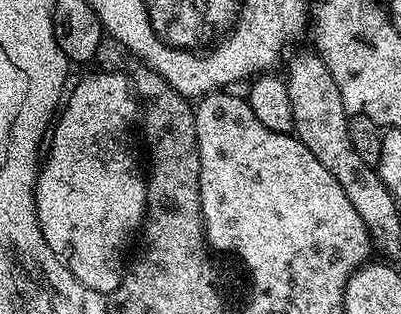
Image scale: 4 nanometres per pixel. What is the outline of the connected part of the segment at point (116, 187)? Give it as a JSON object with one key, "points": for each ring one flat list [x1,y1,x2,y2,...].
{"points":[[98,70,95,73,95,76,84,77,75,86,74,93,72,88,53,125,44,152,44,163,38,170,34,197,40,230,44,234,44,242,52,246,52,254,66,263,68,270,72,270,74,277,84,287,109,294,120,286,124,275,122,247,129,242,133,232,135,235,141,229,142,221,146,218,146,176,134,169,134,156,126,152,124,145,118,144,114,148,114,132,124,131,140,116,140,104,130,78,120,72]]}

